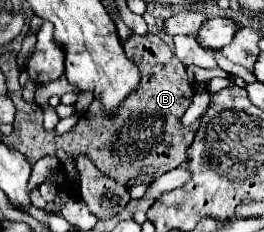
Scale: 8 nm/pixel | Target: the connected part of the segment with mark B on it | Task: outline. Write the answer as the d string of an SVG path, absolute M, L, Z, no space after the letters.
M131 35L125 41L125 53L141 69L139 93L131 95L111 119L103 115L103 105L93 101L89 111L79 117L75 129L69 131L69 155L87 155L103 175L131 189L141 183L151 185L157 177L177 169L187 159L191 133L185 133L179 121L191 103L193 89L183 63L175 59L175 53L157 35Z

